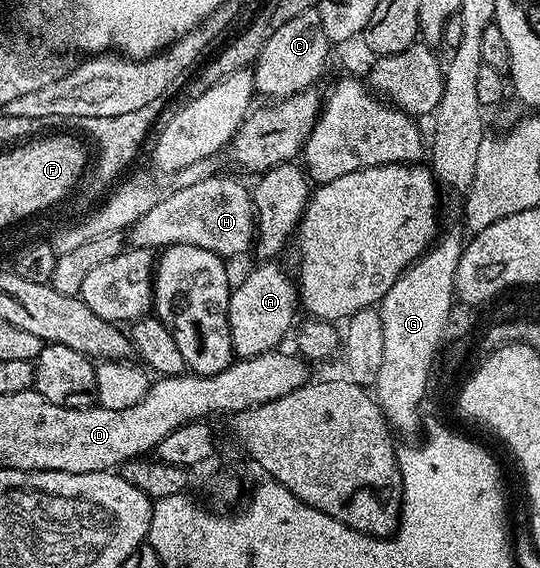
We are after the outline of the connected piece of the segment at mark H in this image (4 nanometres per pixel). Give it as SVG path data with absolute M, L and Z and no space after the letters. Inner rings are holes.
M225 174L215 175L205 182L196 183L195 186L183 186L183 190L175 190L170 196L155 202L155 206L151 206L151 210L147 210L143 218L134 222L128 229L127 240L135 248L160 250L168 248L170 244L186 244L211 250L222 258L241 256L255 244L255 213L250 189L245 189L237 180L228 180Z

